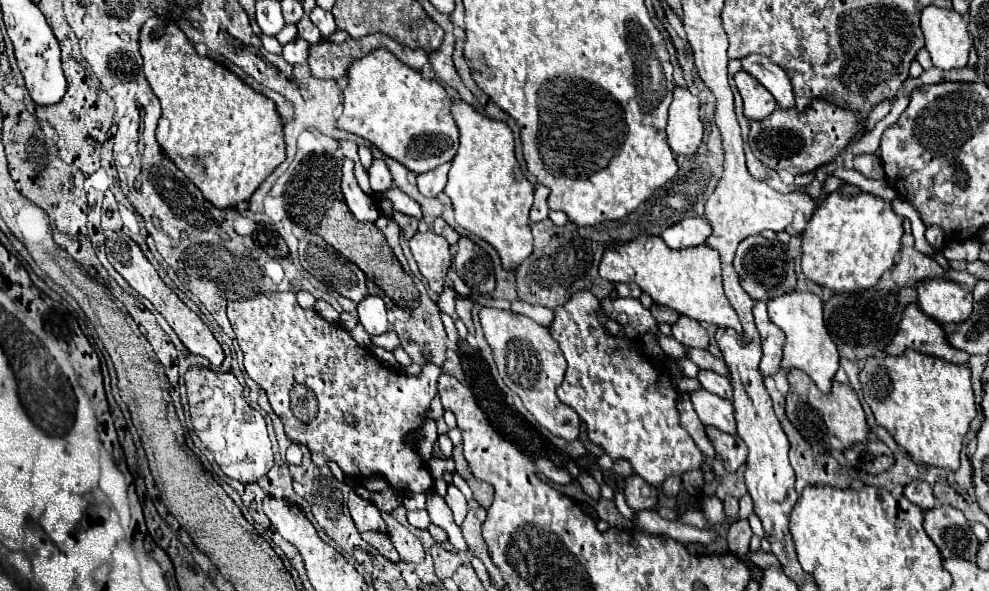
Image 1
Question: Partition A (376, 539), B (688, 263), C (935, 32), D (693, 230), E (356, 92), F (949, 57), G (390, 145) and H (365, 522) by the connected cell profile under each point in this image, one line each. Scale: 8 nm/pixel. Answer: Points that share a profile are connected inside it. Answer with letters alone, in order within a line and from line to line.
A
B
C F
D
E G
H

